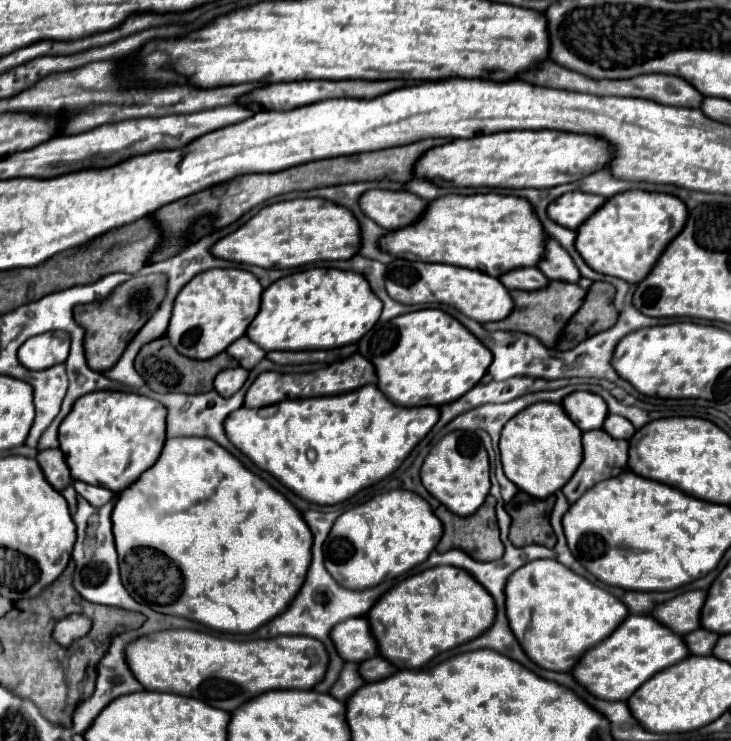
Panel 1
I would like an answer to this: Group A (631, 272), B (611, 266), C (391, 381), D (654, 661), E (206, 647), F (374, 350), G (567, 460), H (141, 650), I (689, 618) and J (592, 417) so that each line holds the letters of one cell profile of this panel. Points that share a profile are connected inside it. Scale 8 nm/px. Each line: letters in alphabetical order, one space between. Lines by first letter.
A B
C F
D
E H
G
I
J

